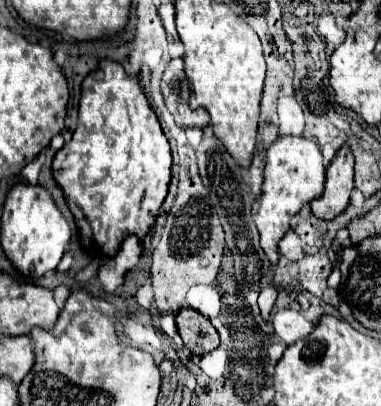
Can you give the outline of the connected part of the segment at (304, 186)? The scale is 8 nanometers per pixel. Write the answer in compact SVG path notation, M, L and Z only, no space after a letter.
M279 136L279 140L275 140L269 146L265 164L265 182L259 200L253 202L251 214L259 230L260 246L271 264L277 264L279 261L279 238L288 231L291 218L300 212L301 206L307 200L315 200L319 192L323 192L323 184L325 184L325 162L315 138Z

